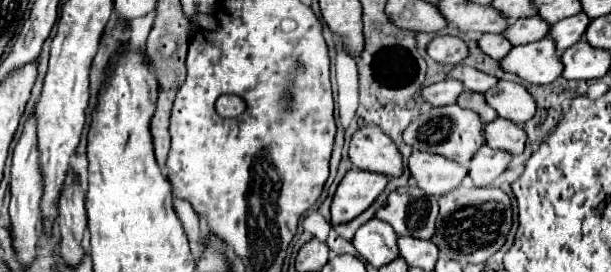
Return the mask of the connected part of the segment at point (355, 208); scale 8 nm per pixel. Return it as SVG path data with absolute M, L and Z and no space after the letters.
M349 170L345 178L339 182L331 202L333 226L351 222L361 212L365 212L375 202L375 198L385 190L387 182L389 180L383 174Z

